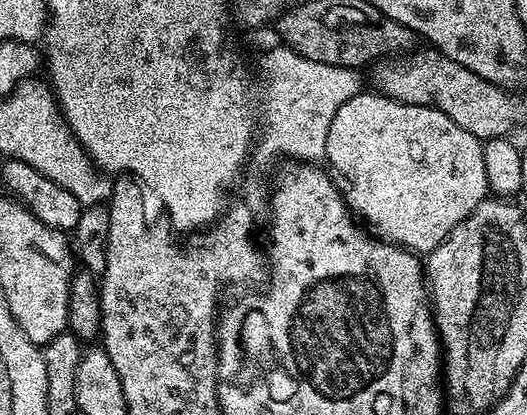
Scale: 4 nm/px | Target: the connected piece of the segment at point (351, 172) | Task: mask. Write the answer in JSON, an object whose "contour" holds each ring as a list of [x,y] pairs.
{"contour":[[[380,92],[372,93],[354,95],[335,113],[327,135],[325,157],[330,166],[328,169],[340,179],[339,189],[350,211],[374,235],[418,255],[428,255],[464,218],[471,216],[489,194],[487,172],[483,168],[482,139],[471,136],[467,128],[459,128],[459,124],[443,116],[443,112],[426,106],[408,106]]]}

